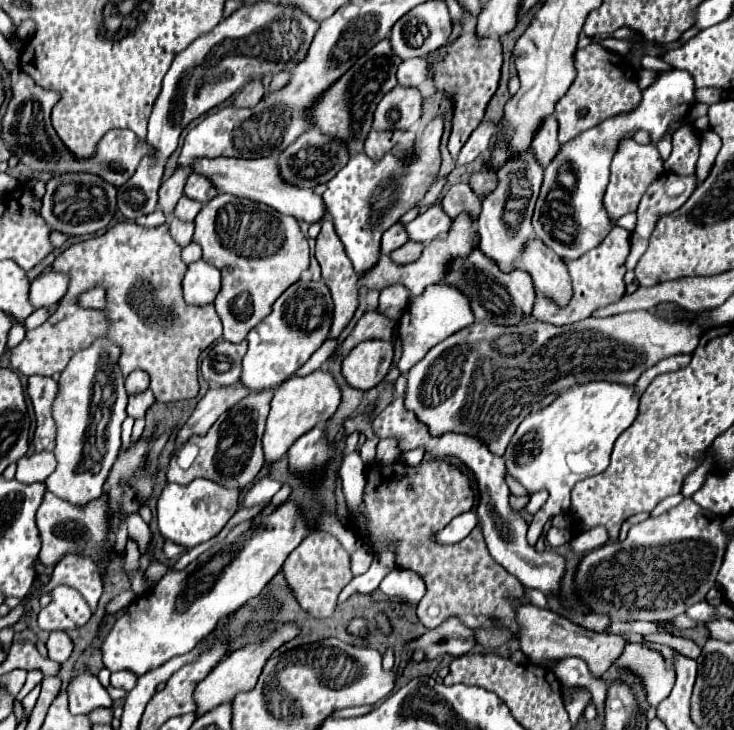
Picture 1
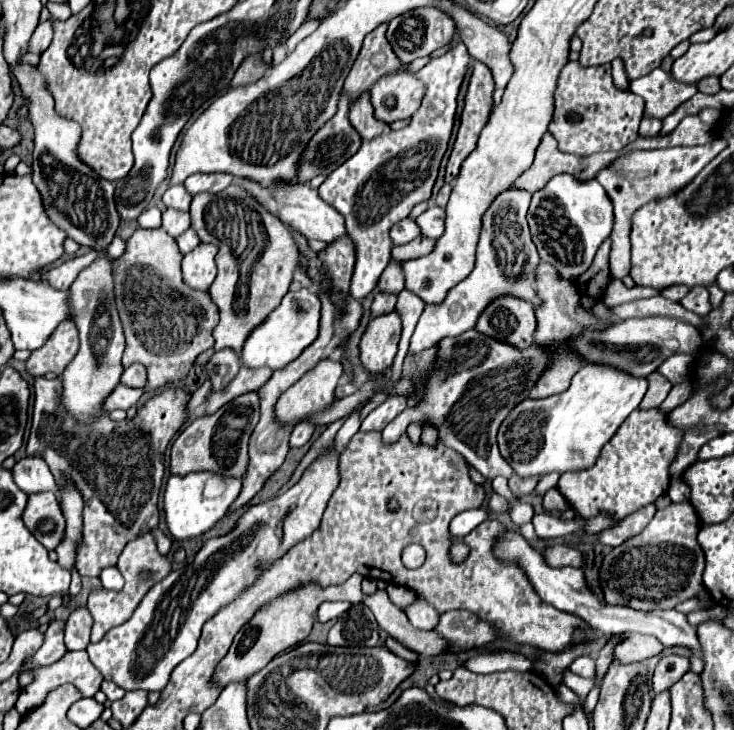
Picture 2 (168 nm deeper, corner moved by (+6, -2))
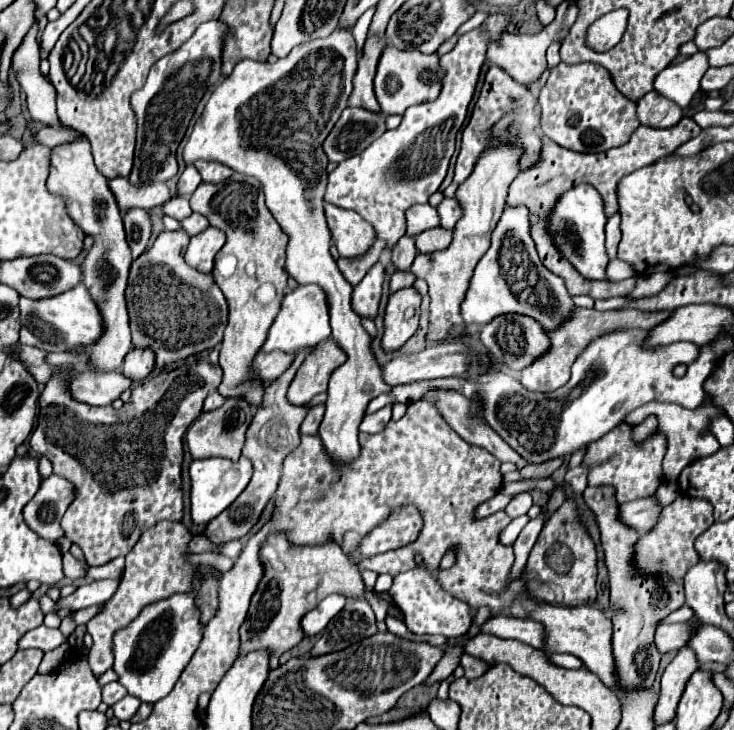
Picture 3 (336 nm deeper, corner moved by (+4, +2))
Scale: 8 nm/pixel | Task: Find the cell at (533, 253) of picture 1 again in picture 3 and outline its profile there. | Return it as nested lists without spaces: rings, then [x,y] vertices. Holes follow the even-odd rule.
[[[575,306],[571,310],[571,316],[567,320],[563,320],[555,330],[549,330],[547,336],[551,340],[551,346],[545,354],[541,354],[531,366],[527,366],[521,372],[521,384],[531,390],[531,392],[553,392],[557,388],[561,388],[563,384],[567,384],[569,376],[571,376],[571,366],[577,360],[577,356],[591,344],[591,340],[609,334],[613,330],[633,330],[633,328],[641,328],[641,330],[649,330],[653,326],[657,326],[659,322],[663,322],[671,312],[641,312],[641,310],[609,310],[609,312],[599,312],[595,308],[579,308]]]

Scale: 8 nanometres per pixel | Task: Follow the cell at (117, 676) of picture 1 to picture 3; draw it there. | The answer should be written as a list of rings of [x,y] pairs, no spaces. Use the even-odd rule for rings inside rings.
[[[109,682],[103,686],[103,702],[107,706],[113,706],[115,702],[119,702],[125,696],[127,696],[127,690],[123,690],[123,686],[119,682]]]

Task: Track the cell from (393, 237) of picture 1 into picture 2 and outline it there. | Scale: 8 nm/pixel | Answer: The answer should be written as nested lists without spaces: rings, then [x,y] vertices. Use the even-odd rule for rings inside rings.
[[[405,218],[391,228],[391,240],[395,244],[407,244],[413,238],[417,238],[419,234],[421,234],[421,228],[417,226],[417,222],[413,218]]]

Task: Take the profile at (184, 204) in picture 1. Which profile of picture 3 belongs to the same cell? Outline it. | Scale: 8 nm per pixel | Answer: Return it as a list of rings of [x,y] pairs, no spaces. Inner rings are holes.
[[[187,166],[185,172],[179,176],[177,194],[179,196],[191,196],[199,184],[201,184],[201,178],[199,178],[199,172],[195,170],[195,166]]]

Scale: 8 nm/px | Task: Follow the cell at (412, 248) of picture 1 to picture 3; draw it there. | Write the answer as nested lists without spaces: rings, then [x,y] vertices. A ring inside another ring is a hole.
[[[431,228],[421,232],[419,236],[415,236],[415,246],[419,254],[429,254],[429,252],[437,252],[443,250],[451,244],[451,230],[443,230],[443,228]]]

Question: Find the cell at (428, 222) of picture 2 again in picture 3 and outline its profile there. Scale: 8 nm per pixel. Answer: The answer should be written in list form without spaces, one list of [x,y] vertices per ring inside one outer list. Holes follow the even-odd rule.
[[[445,198],[439,206],[437,206],[437,214],[439,214],[439,220],[441,220],[441,226],[445,230],[453,230],[453,226],[457,224],[459,216],[461,216],[461,210],[457,206],[457,202],[453,198]]]

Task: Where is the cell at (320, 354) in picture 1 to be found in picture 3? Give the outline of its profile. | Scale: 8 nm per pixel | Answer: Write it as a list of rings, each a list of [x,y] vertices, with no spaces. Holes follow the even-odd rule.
[[[229,398],[221,408],[211,412],[201,412],[201,416],[191,424],[185,434],[185,442],[193,460],[203,458],[227,458],[231,462],[239,460],[241,448],[245,444],[245,432],[253,420],[253,408],[245,398]]]

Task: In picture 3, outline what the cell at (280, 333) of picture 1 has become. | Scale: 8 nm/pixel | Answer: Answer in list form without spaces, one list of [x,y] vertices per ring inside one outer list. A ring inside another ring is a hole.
[[[307,284],[307,286],[297,286],[293,292],[289,292],[281,304],[281,310],[275,318],[275,322],[269,328],[267,340],[261,346],[261,352],[273,352],[281,350],[285,354],[293,354],[303,348],[317,346],[319,342],[327,340],[331,336],[329,328],[329,318],[327,318],[327,302],[325,294],[319,286]]]

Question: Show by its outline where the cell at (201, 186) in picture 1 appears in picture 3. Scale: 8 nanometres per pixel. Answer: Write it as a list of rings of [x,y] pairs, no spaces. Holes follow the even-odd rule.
[[[195,162],[195,168],[199,170],[203,182],[209,182],[209,184],[219,184],[219,182],[225,182],[233,170],[219,164],[219,162]]]

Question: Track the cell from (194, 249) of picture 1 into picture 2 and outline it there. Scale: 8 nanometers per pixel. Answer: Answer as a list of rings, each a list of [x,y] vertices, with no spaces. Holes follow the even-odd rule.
[[[193,228],[185,230],[185,234],[181,234],[181,236],[177,238],[177,244],[179,244],[179,248],[181,248],[181,252],[183,252],[183,254],[191,252],[199,242],[201,242],[201,240],[197,238],[197,232],[195,232]]]

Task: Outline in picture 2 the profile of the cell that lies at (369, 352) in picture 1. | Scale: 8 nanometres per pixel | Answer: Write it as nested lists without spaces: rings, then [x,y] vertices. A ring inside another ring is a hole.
[[[395,310],[391,314],[373,318],[359,344],[363,366],[371,374],[381,374],[385,368],[389,368],[397,354],[399,338],[401,338],[401,318]]]

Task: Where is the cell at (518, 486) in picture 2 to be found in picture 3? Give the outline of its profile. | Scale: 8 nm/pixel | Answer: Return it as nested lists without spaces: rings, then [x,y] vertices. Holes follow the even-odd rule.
[[[555,458],[551,462],[543,462],[543,464],[529,464],[529,466],[521,468],[519,474],[523,480],[527,480],[527,478],[535,478],[535,480],[537,478],[549,478],[561,464],[563,464],[563,458]]]

